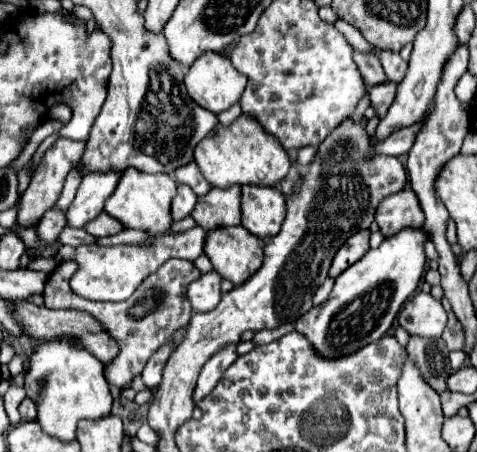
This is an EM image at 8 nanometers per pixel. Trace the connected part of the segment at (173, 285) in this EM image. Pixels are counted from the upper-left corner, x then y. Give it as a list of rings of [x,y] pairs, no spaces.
[[[172,258],[164,262],[152,276],[146,276],[140,288],[136,288],[136,292],[126,302],[92,302],[80,298],[70,290],[68,284],[72,278],[72,270],[72,262],[60,262],[52,270],[52,274],[48,276],[48,288],[44,288],[44,306],[54,310],[82,310],[96,318],[106,328],[106,332],[110,332],[112,340],[116,340],[120,348],[118,356],[104,366],[104,376],[108,384],[116,388],[126,388],[136,376],[140,376],[148,358],[162,344],[168,344],[176,330],[188,326],[188,320],[192,316],[192,304],[186,296],[186,288],[192,280],[200,278],[200,270],[190,260]]]

